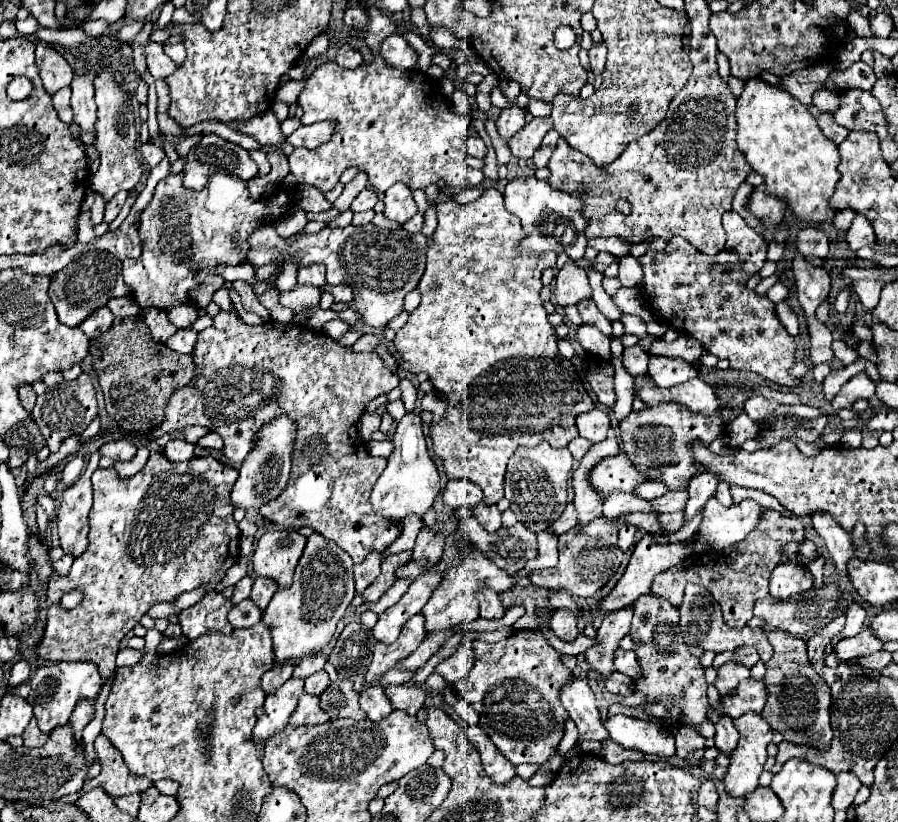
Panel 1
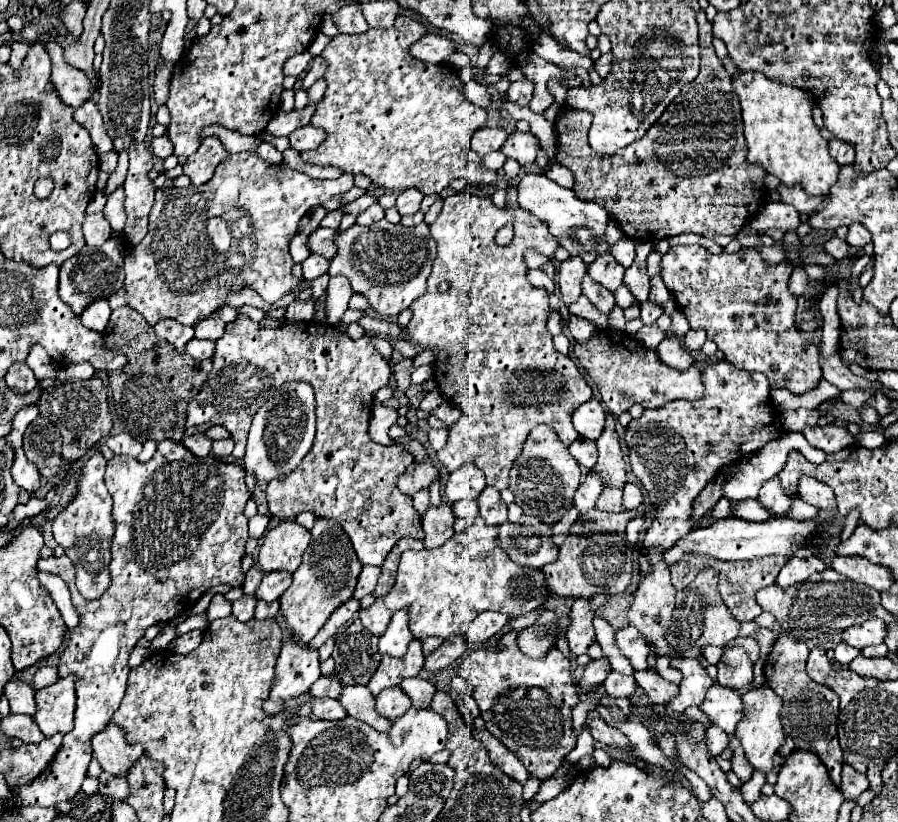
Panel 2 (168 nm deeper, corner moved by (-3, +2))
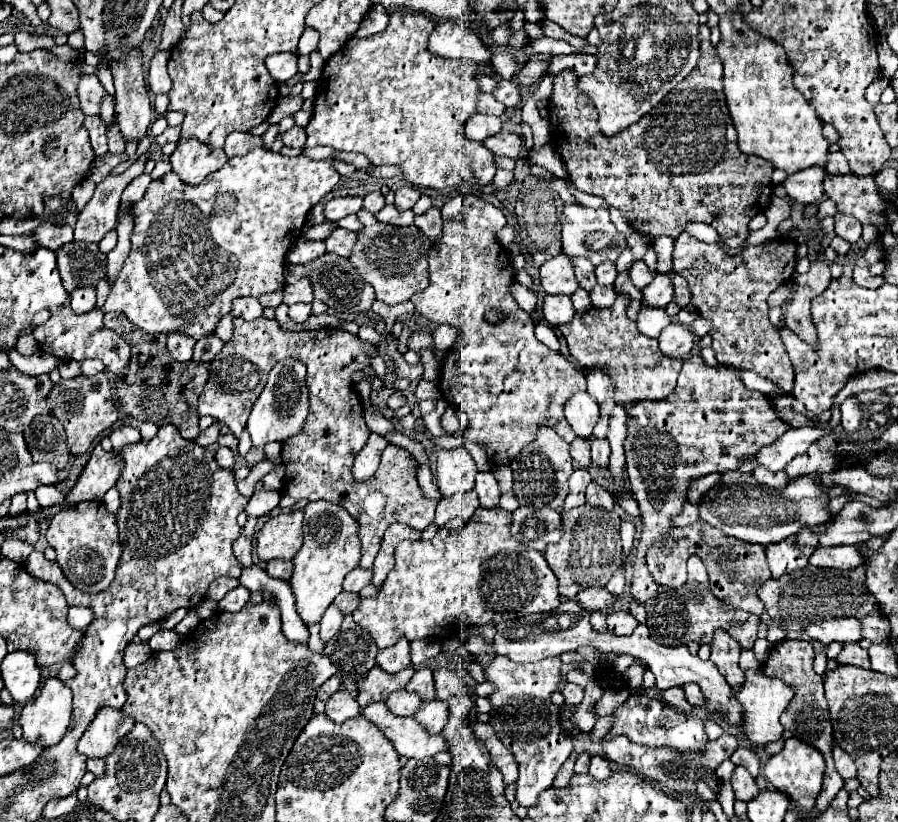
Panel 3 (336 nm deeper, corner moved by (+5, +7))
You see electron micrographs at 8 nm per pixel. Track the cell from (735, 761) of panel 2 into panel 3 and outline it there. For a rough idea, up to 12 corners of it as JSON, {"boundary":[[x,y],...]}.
{"boundary":[[744,767],[732,773],[736,799],[744,803],[760,793],[754,777]]}

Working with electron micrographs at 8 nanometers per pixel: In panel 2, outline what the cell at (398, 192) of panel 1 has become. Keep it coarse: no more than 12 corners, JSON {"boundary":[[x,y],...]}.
{"boundary":[[416,188],[398,194],[396,208],[400,216],[420,210],[422,194]]}

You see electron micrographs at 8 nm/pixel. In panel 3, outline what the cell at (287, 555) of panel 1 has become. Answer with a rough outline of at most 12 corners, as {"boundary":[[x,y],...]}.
{"boundary":[[302,509],[272,515],[256,533],[260,561],[296,557]]}

